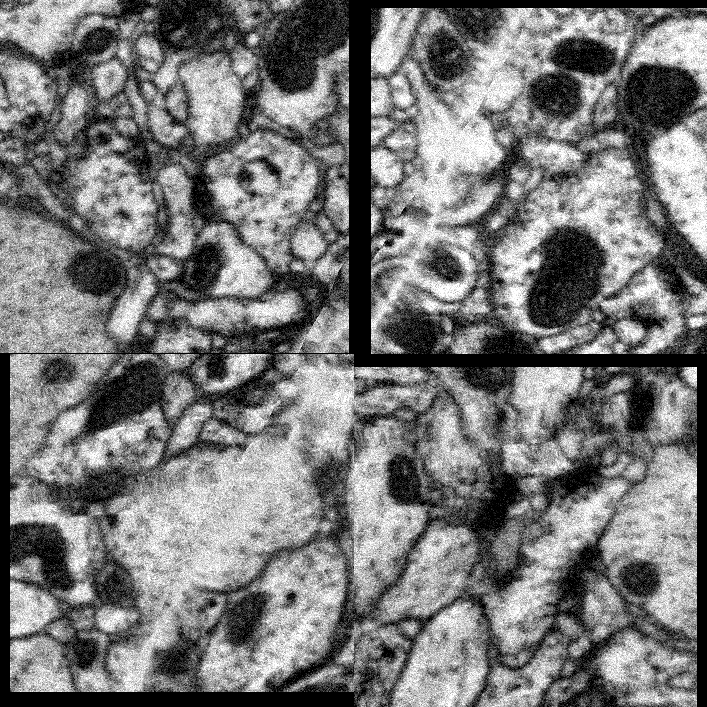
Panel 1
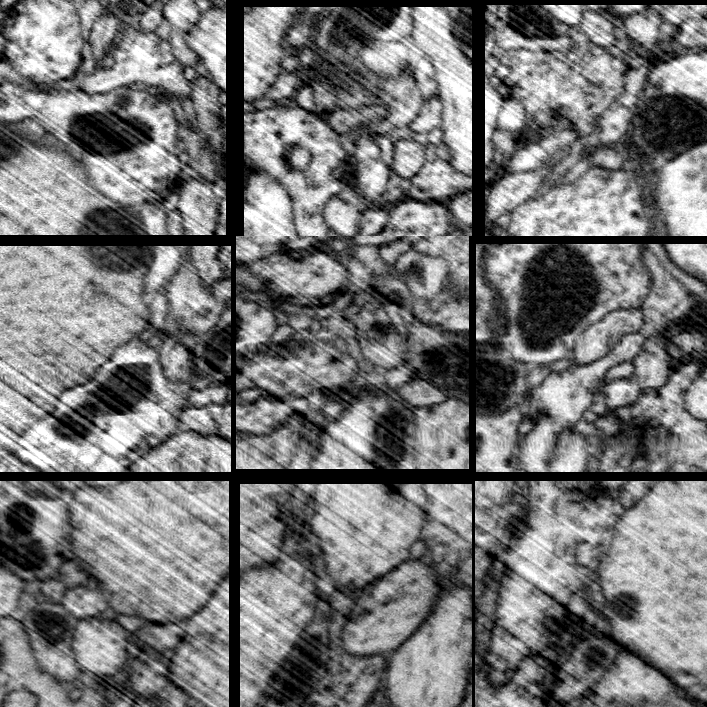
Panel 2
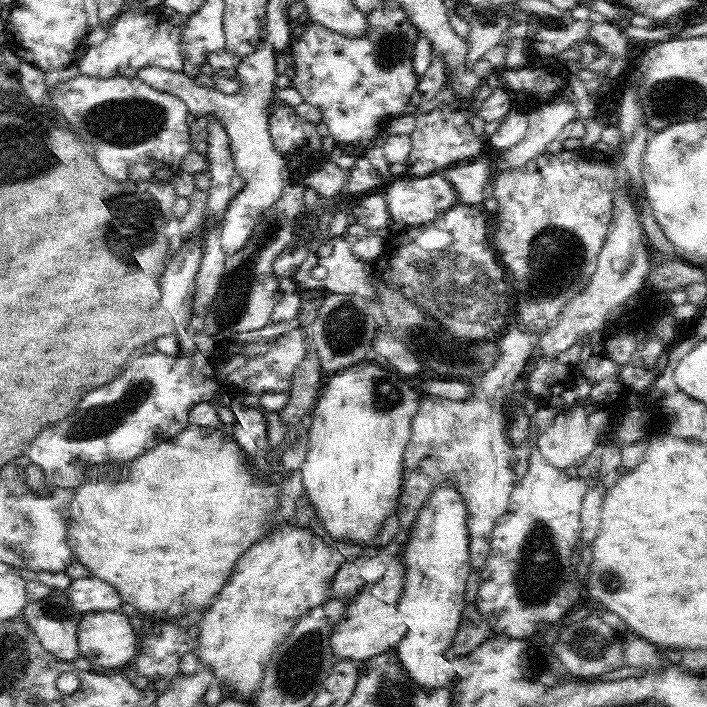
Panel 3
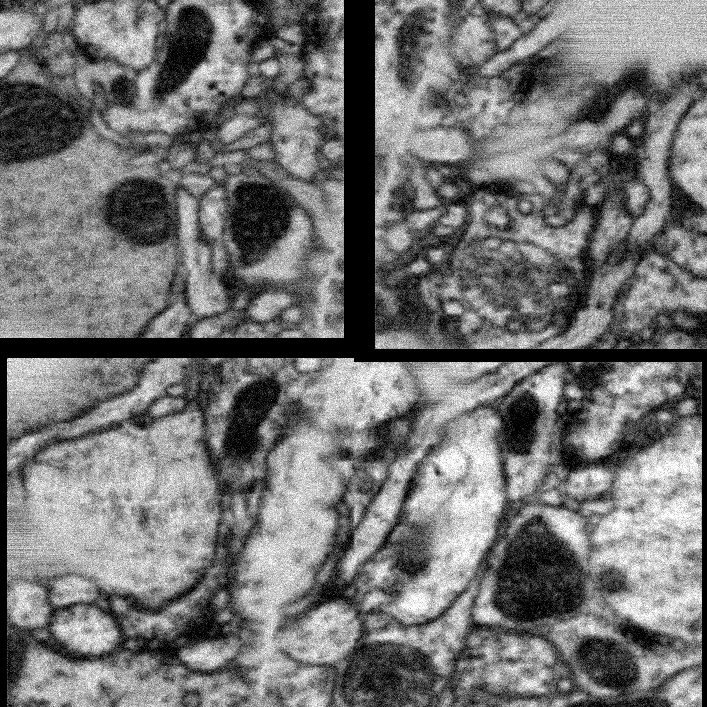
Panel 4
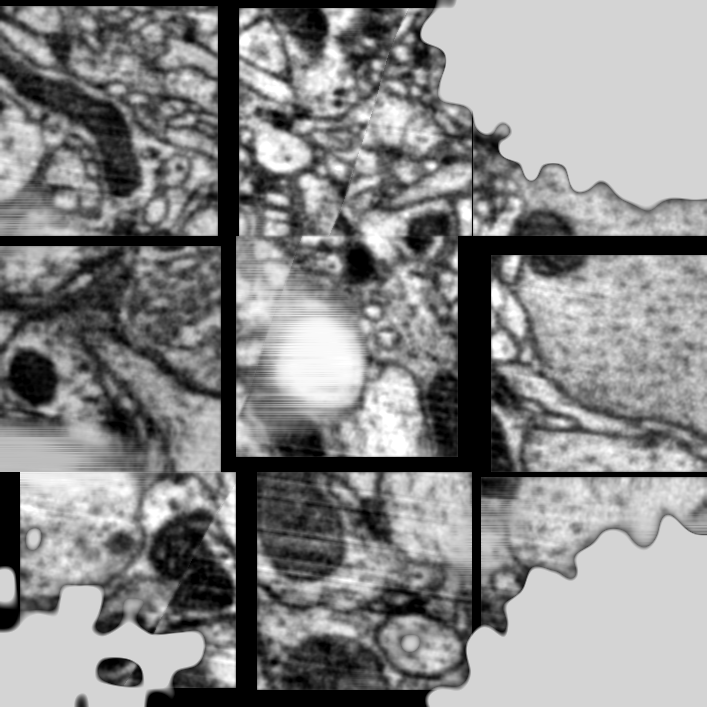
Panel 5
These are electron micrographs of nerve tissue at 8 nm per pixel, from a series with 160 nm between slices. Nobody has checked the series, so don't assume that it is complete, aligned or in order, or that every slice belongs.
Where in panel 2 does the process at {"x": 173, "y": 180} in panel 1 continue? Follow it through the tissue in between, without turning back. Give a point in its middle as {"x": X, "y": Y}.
{"x": 199, "y": 207}

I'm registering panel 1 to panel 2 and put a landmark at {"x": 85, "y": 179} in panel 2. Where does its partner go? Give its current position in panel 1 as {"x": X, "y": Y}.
{"x": 68, "y": 217}

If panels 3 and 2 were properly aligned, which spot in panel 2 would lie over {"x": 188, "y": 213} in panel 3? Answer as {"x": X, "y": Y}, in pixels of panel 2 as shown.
{"x": 185, "y": 221}

